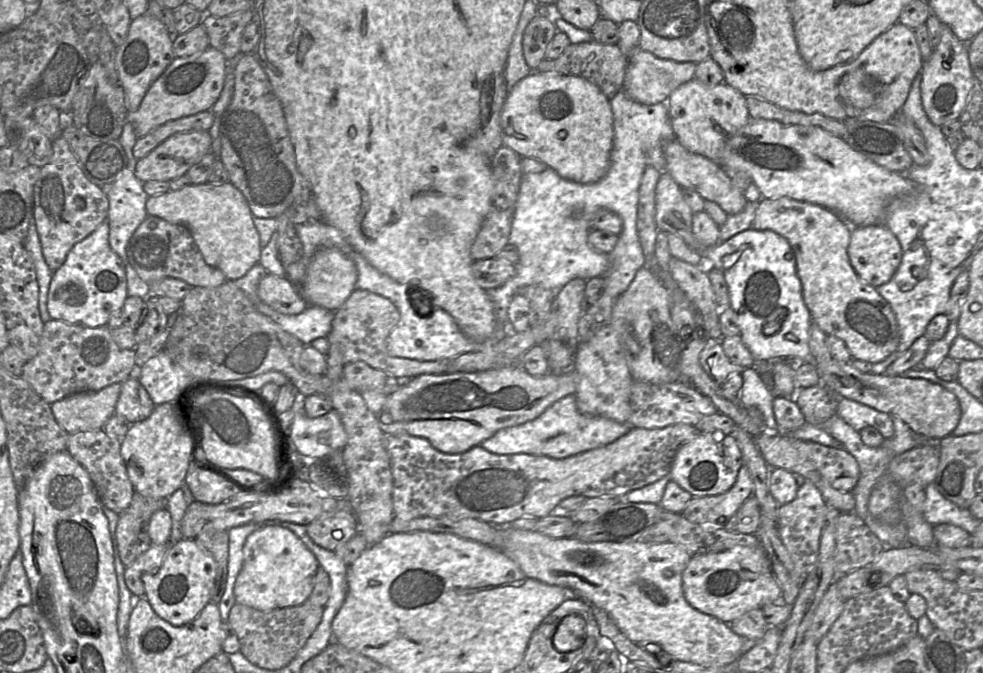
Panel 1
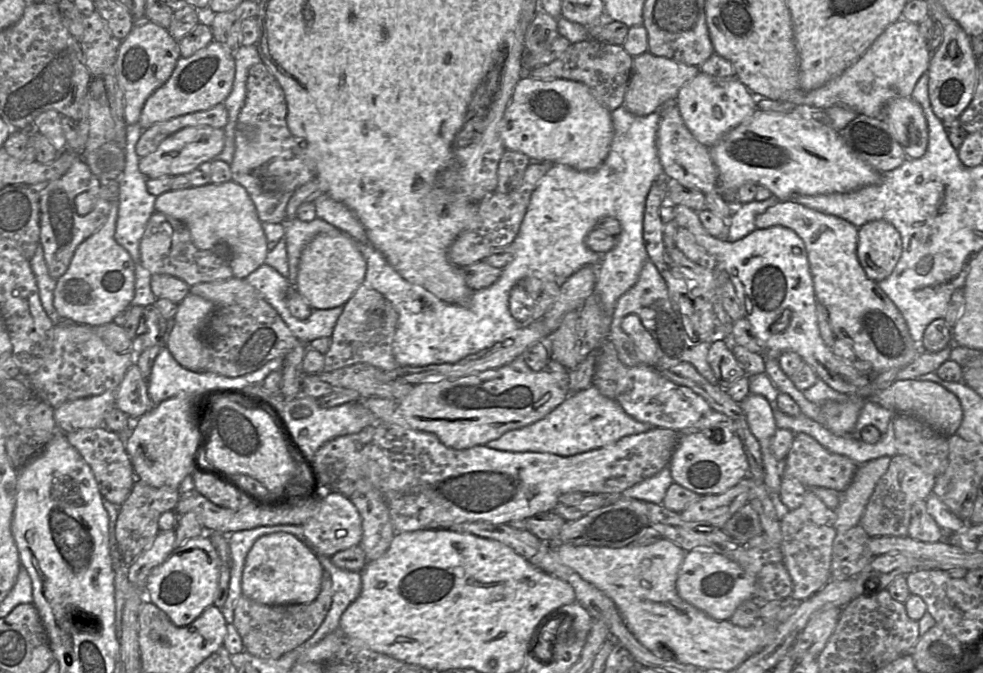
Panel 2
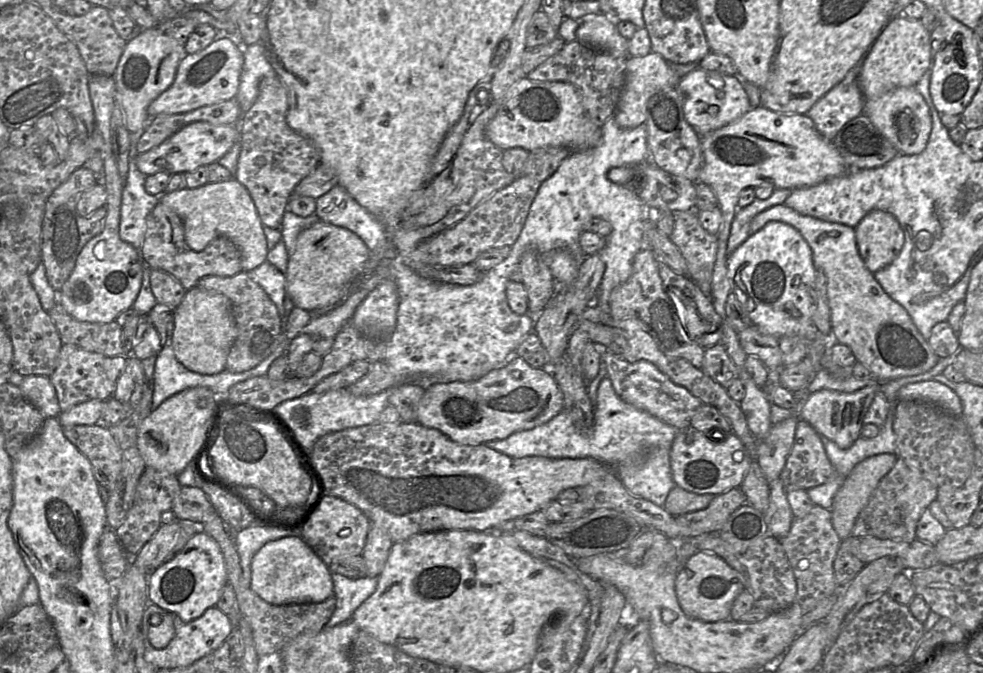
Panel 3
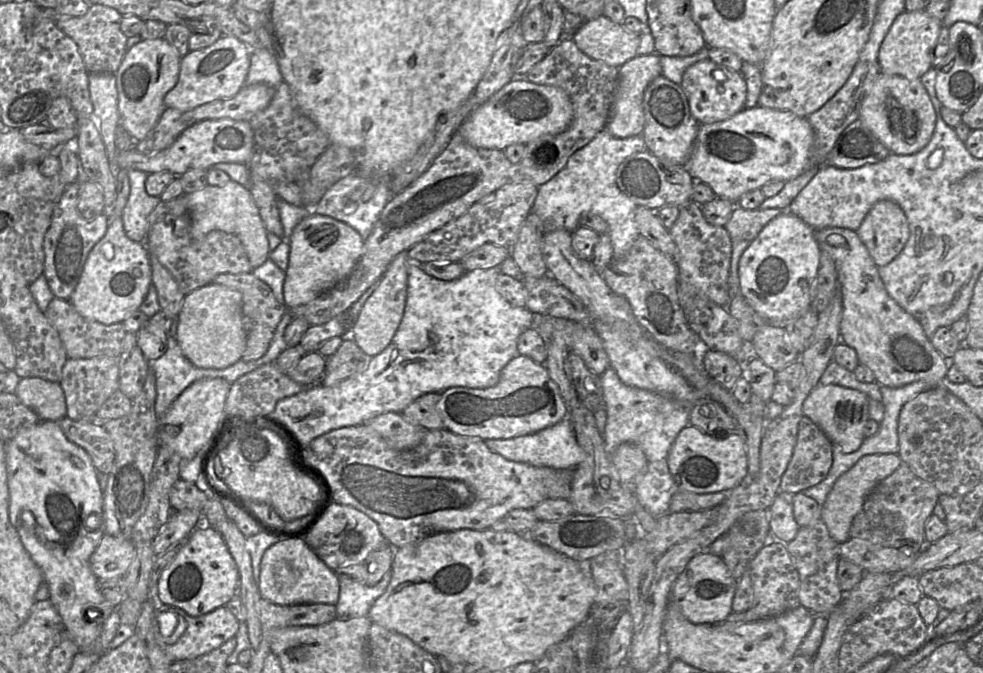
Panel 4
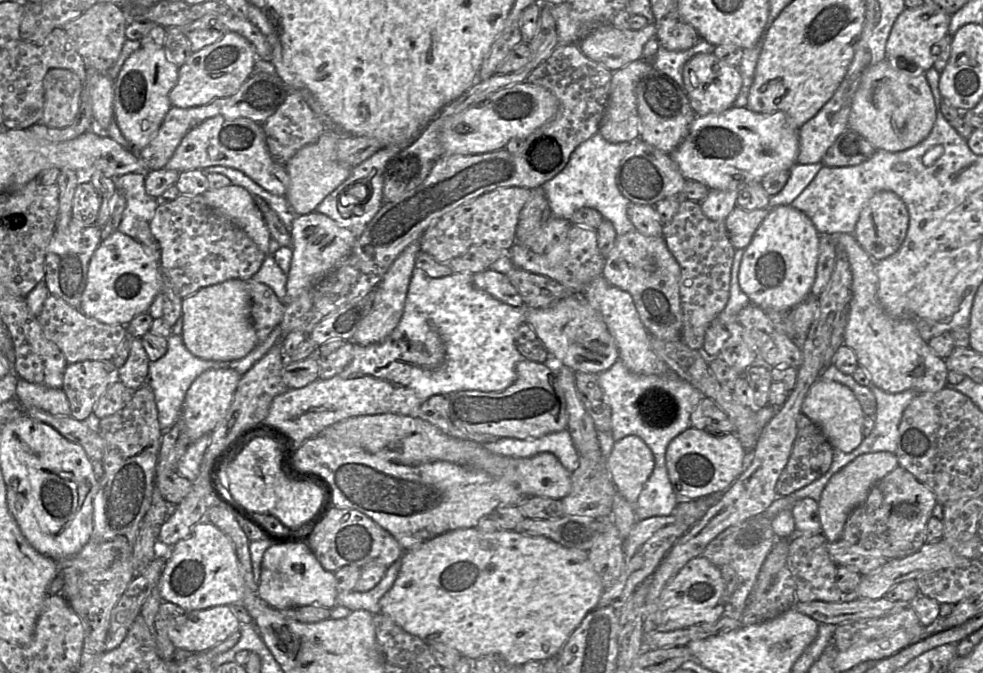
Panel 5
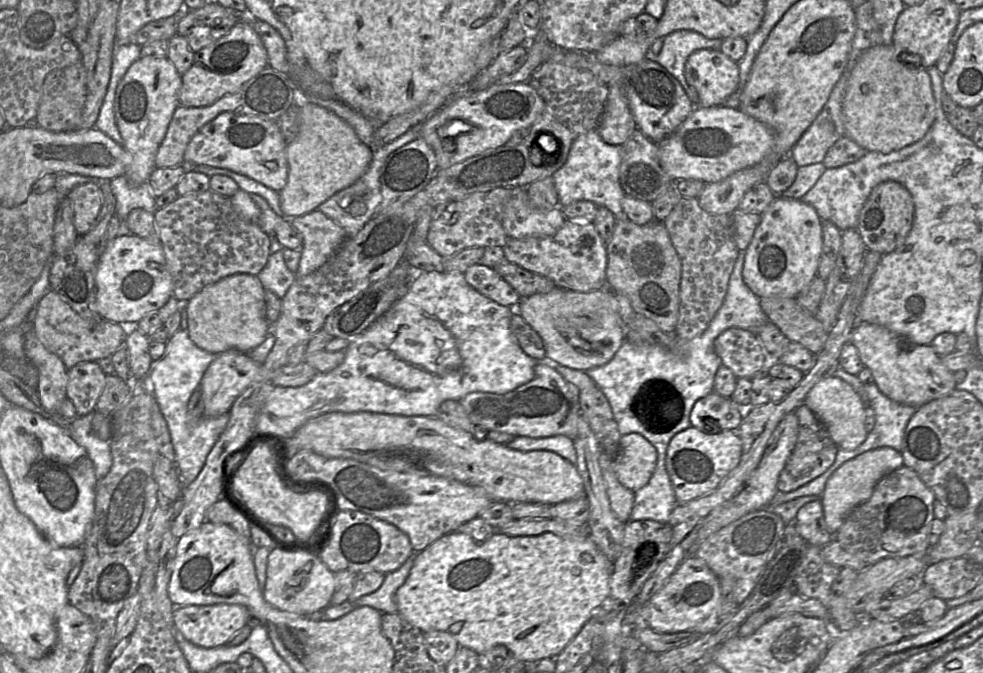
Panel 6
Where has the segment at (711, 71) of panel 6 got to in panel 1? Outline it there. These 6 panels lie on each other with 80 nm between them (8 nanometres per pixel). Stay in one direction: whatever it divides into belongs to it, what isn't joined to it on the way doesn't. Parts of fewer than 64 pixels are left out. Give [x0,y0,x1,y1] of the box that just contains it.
[667,78,751,163]

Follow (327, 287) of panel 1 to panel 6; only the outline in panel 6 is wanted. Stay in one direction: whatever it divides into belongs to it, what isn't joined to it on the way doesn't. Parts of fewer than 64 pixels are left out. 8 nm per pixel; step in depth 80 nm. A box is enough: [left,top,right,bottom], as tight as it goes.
[284,210,348,278]

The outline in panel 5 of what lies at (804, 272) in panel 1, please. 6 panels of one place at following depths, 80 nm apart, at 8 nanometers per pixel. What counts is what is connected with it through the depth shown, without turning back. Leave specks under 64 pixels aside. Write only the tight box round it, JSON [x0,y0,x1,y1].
[724,206,948,394]

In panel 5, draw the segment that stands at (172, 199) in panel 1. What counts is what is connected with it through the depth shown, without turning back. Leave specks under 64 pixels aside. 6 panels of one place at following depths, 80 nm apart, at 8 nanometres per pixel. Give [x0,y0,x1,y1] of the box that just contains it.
[202,184,271,256]

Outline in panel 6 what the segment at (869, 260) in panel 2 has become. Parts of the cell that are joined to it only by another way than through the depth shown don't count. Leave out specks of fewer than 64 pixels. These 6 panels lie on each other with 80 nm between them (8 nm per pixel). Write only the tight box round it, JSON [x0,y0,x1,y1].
[857,180,914,255]

